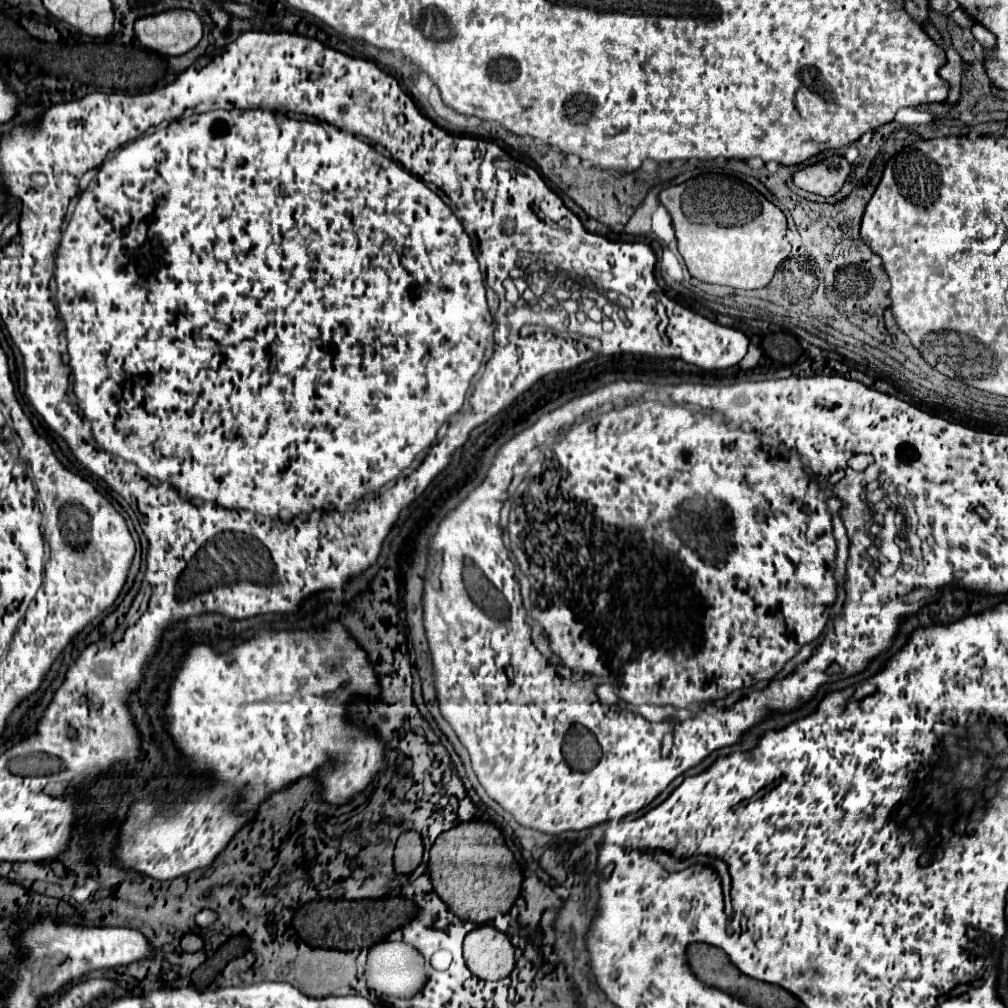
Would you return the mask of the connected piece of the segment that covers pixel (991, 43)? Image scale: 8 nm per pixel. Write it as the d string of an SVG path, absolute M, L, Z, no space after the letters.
M974 24L972 26L972 34L974 34L974 38L986 48L986 50L994 50L996 48L996 36L986 28L986 26L982 26L982 24Z

